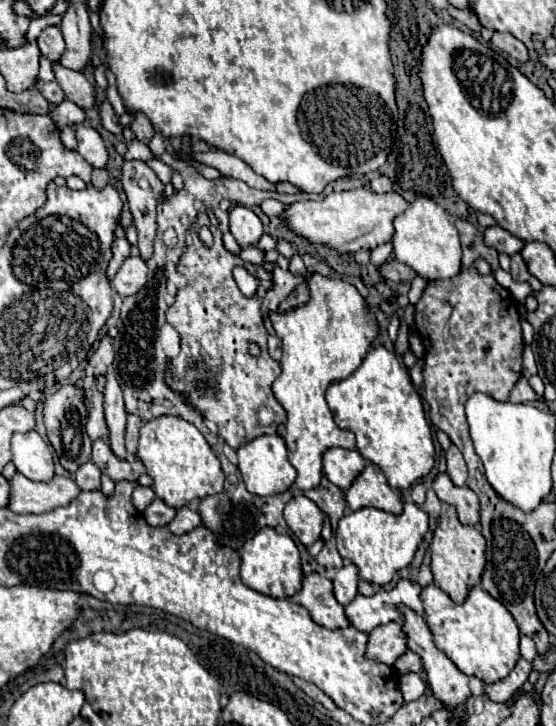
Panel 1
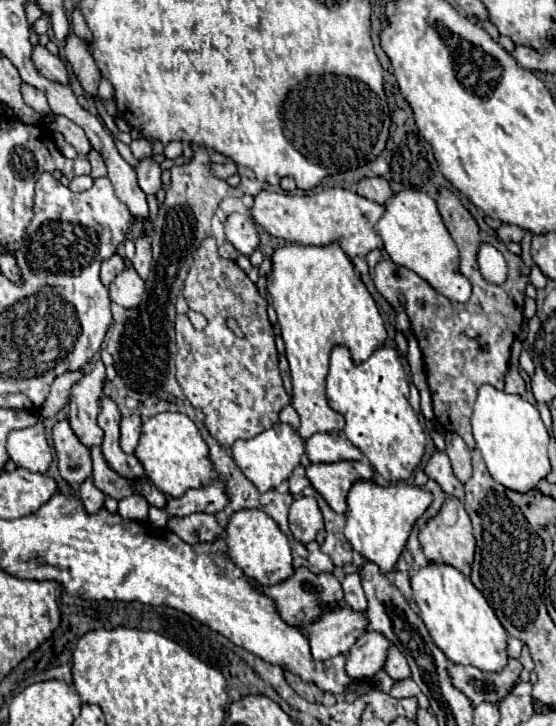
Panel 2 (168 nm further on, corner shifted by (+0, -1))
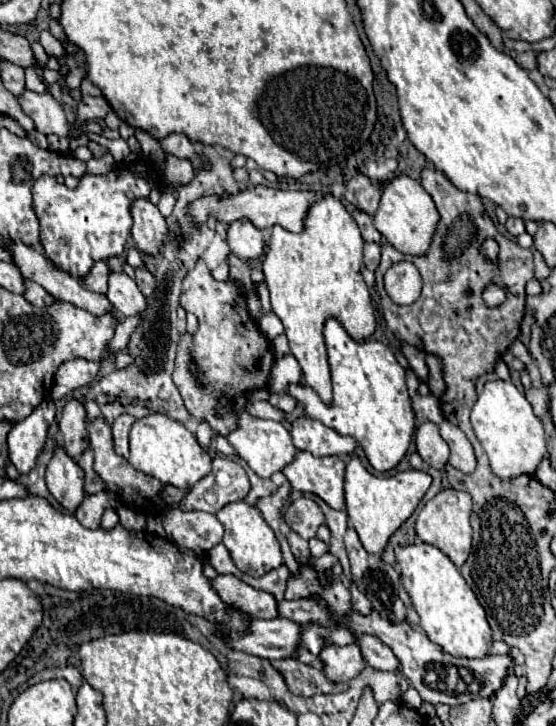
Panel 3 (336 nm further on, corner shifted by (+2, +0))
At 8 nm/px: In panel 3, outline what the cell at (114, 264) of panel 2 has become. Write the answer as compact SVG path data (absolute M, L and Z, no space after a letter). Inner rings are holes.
M97 260L91 268L91 272L83 278L79 278L79 282L91 290L91 292L99 292L105 294L107 292L107 276L109 276L109 266L103 260Z

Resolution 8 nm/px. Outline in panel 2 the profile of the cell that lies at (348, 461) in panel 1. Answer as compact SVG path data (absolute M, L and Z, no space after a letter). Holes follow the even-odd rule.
M319 433L305 441L305 451L311 463L361 461L361 451L343 433Z

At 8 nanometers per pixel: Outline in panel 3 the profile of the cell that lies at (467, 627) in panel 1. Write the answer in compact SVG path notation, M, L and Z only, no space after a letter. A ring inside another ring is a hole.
M417 542L409 546L395 546L395 558L401 568L403 588L421 616L421 628L427 638L453 656L485 658L493 642L485 610L479 606L473 590L467 586L449 556L431 544Z

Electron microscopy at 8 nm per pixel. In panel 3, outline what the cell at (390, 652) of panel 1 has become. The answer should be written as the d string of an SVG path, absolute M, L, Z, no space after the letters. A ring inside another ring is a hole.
M357 644L327 646L319 652L319 660L323 664L325 676L329 676L329 682L333 684L349 682L365 668L365 660L361 658L361 650L357 650Z

